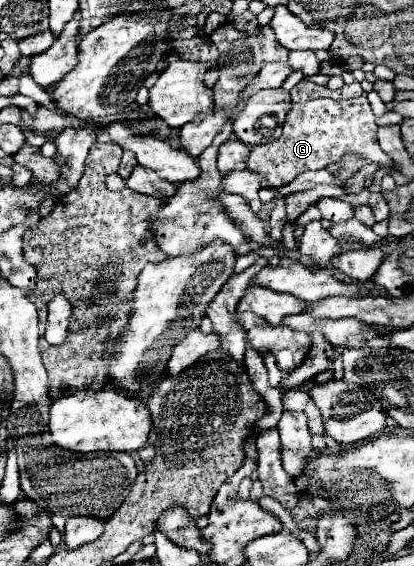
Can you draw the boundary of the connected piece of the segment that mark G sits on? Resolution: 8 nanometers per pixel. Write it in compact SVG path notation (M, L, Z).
M366 94L352 100L308 100L292 106L278 140L266 142L262 146L252 146L248 170L260 174L274 190L292 182L306 170L324 170L326 166L340 162L340 158L346 158L346 154L364 158L366 162L380 162L380 168L394 170L393 162L379 147L377 134L378 125Z

